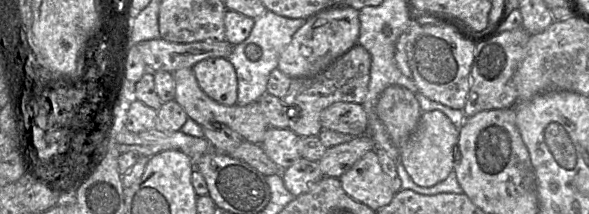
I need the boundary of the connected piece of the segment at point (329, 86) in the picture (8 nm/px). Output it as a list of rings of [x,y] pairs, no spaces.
[[[356,44],[321,73],[309,78],[292,79],[286,95],[279,98],[284,104],[297,107],[297,120],[289,129],[300,138],[318,136],[322,130],[320,116],[325,108],[337,102],[362,104],[368,92],[370,67],[371,55]]]

